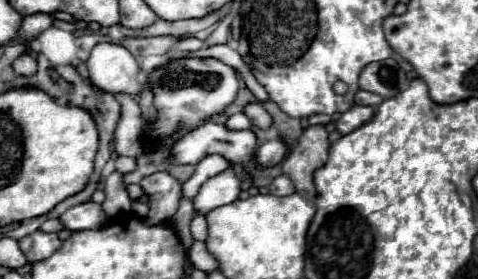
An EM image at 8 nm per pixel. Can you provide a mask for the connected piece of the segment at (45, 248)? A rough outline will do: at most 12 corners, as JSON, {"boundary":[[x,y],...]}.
{"boundary":[[40,230],[20,240],[30,262],[40,262],[62,246],[58,234]]}

